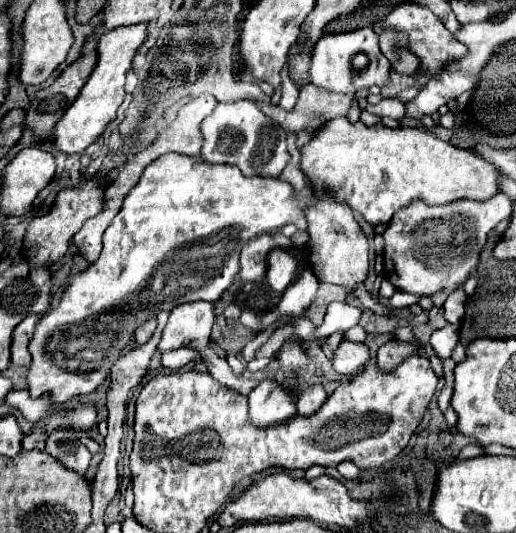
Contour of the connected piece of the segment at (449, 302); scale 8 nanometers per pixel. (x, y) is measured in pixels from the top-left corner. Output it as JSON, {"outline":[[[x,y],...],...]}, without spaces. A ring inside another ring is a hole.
{"outline":[[[463,287],[458,288],[455,292],[448,296],[444,303],[444,316],[445,319],[451,324],[460,324],[462,316],[466,312],[466,304],[468,303],[469,296],[465,293]]]}

